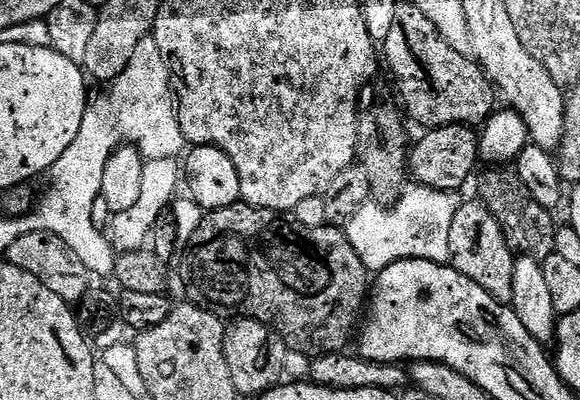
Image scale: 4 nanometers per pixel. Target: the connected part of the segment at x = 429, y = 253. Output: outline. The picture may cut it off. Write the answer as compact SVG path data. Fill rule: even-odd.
M405 186L397 203L387 209L385 204L369 201L354 213L346 225L346 234L354 253L362 257L369 272L378 273L400 259L425 259L441 265L451 264L450 224L462 202L460 191L439 191L433 187Z

